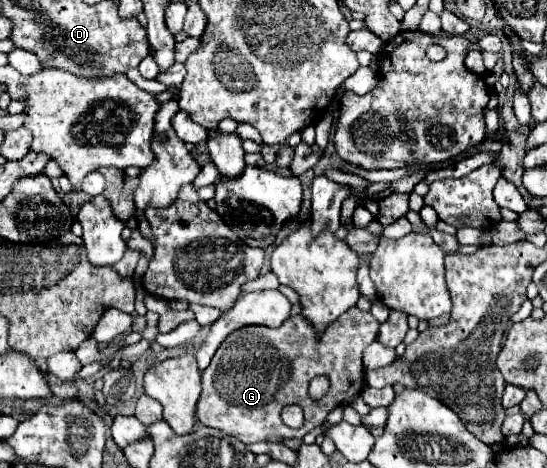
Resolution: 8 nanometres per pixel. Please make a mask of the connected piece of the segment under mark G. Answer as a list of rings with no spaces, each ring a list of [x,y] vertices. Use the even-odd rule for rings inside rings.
[[[352,307],[340,319],[336,319],[328,329],[322,333],[320,341],[316,341],[316,331],[301,314],[291,316],[278,329],[270,327],[244,327],[232,333],[216,351],[212,363],[202,373],[202,395],[196,405],[196,417],[202,425],[226,431],[240,439],[242,443],[250,445],[256,441],[282,441],[286,437],[302,439],[308,431],[322,425],[326,415],[342,405],[350,403],[356,393],[362,391],[364,385],[364,367],[362,367],[362,351],[366,345],[376,341],[380,323],[370,315]],[[316,375],[326,375],[330,379],[330,389],[322,399],[310,399],[308,383]],[[286,405],[300,405],[304,411],[304,425],[300,429],[290,429],[282,423],[280,413]]]

